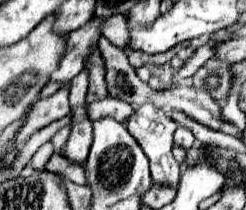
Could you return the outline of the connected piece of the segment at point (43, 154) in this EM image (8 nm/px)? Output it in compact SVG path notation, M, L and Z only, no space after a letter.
M51 142L43 144L33 155L30 164L37 170L41 170L45 167L51 155L54 153Z

